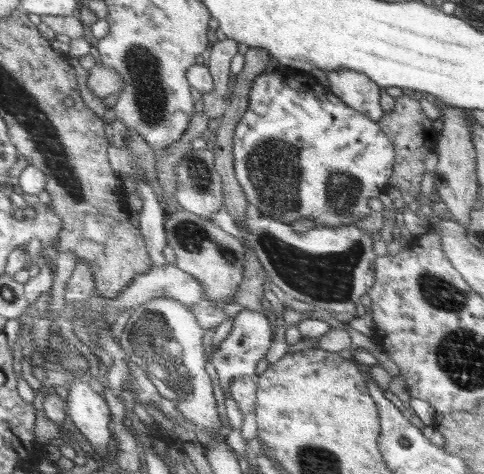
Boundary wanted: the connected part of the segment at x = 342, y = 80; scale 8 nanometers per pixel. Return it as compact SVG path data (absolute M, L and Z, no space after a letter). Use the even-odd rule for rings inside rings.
M340 67L328 71L327 77L329 88L341 101L372 120L383 118L380 108L383 88L365 74Z

